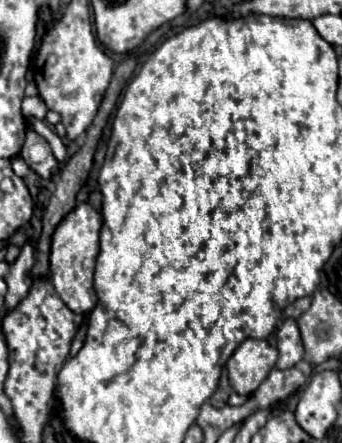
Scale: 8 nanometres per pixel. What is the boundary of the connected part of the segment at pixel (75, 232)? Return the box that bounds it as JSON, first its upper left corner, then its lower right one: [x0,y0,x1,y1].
[51,204,103,314]

